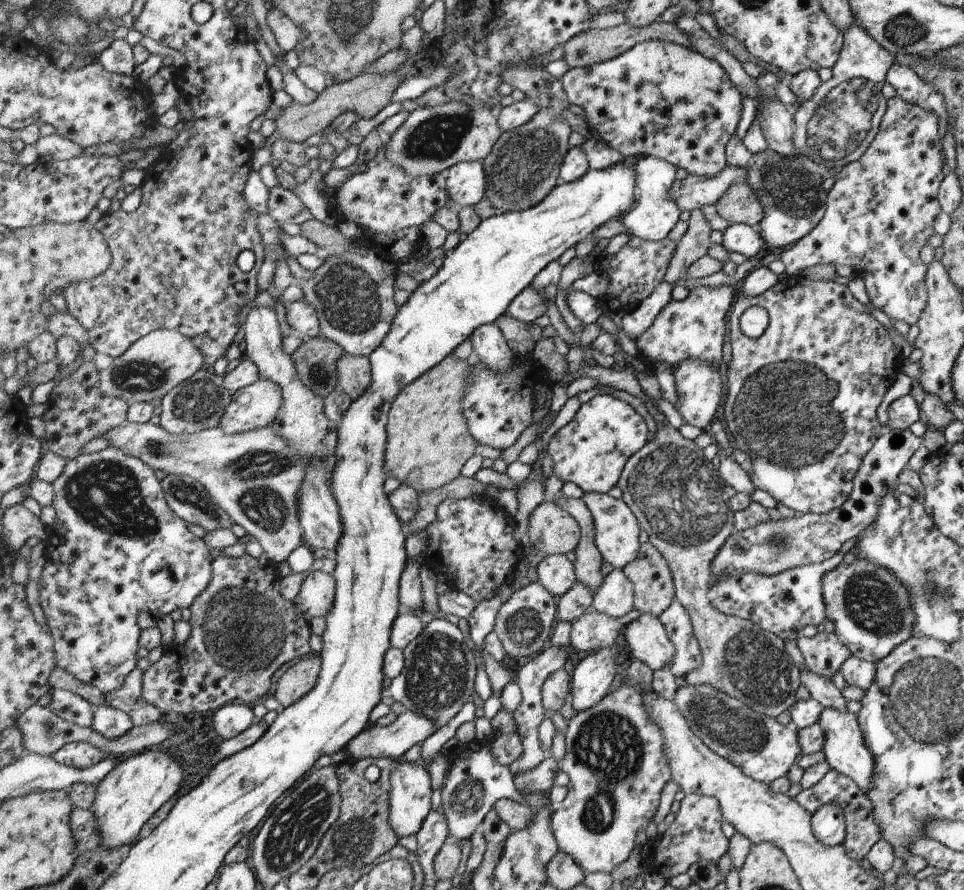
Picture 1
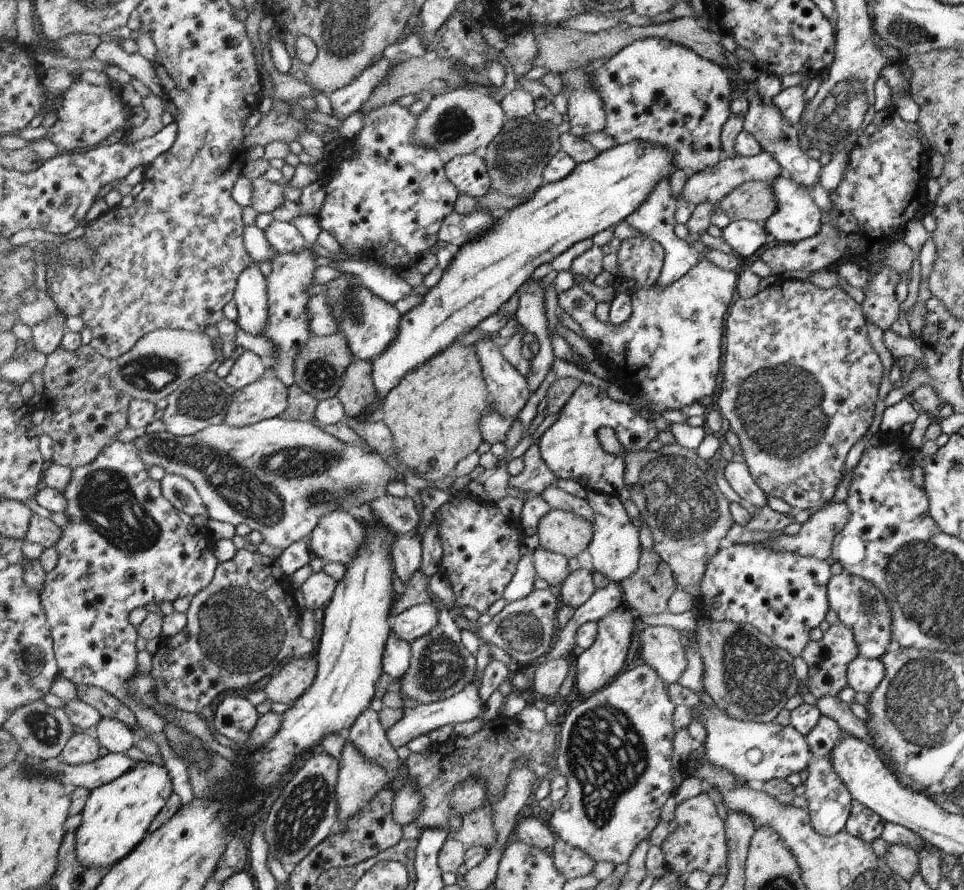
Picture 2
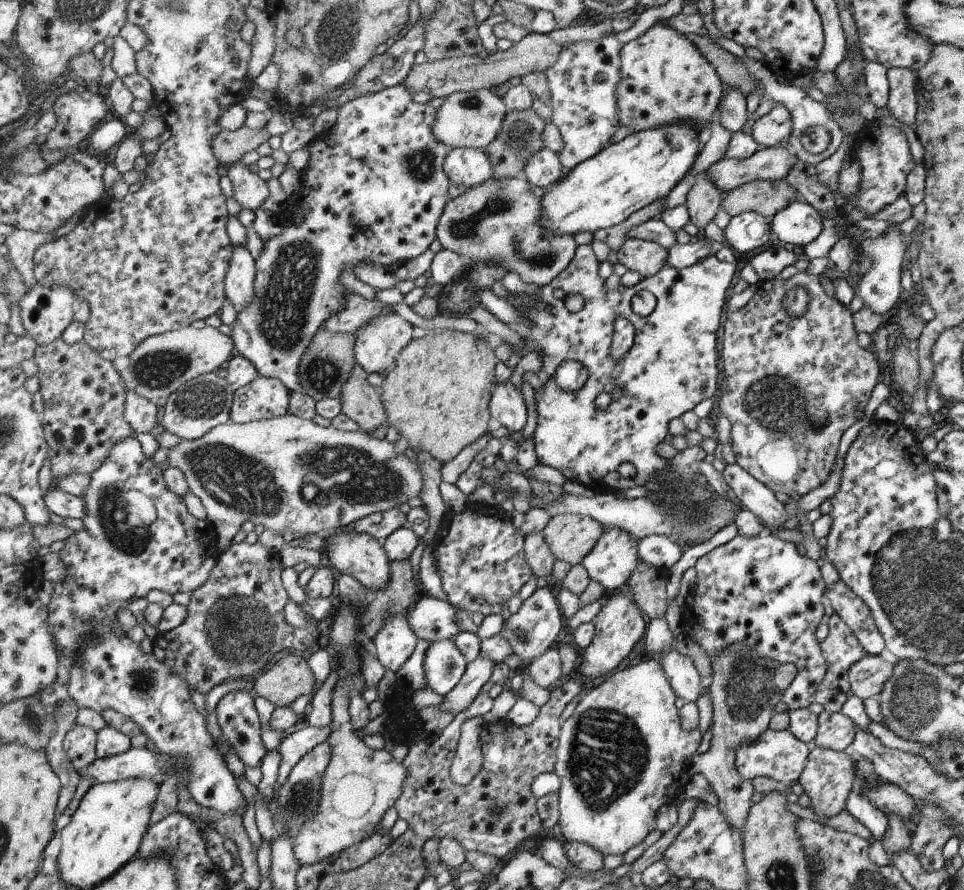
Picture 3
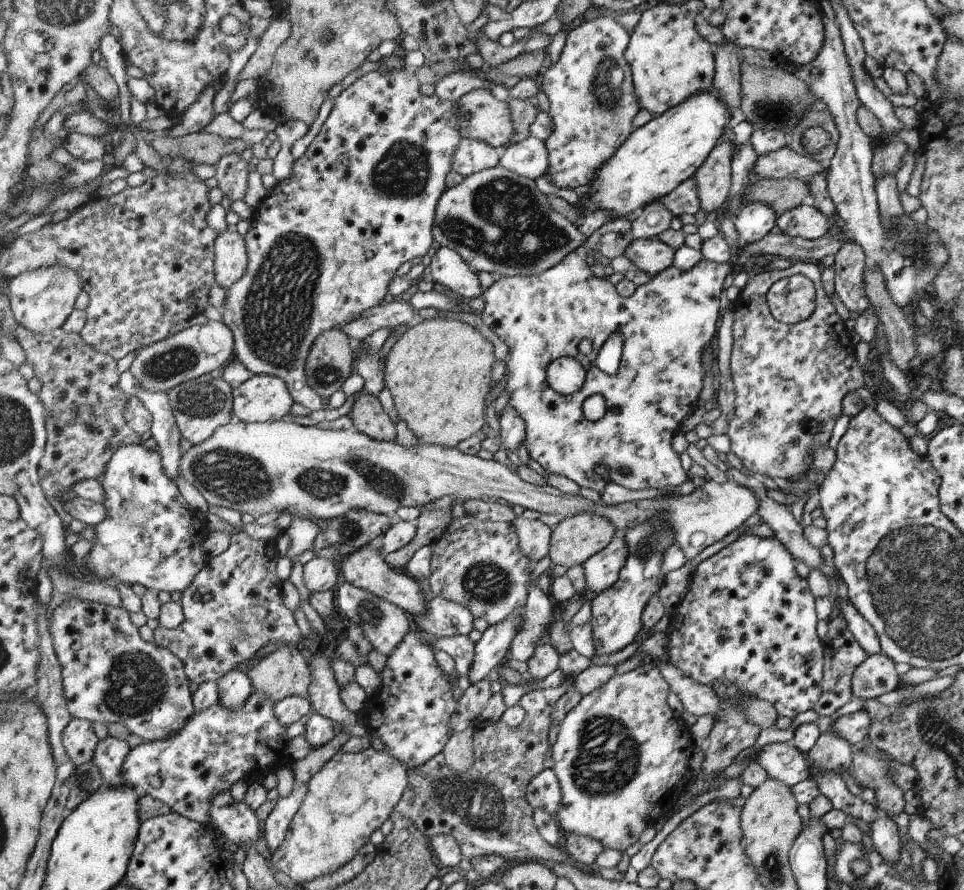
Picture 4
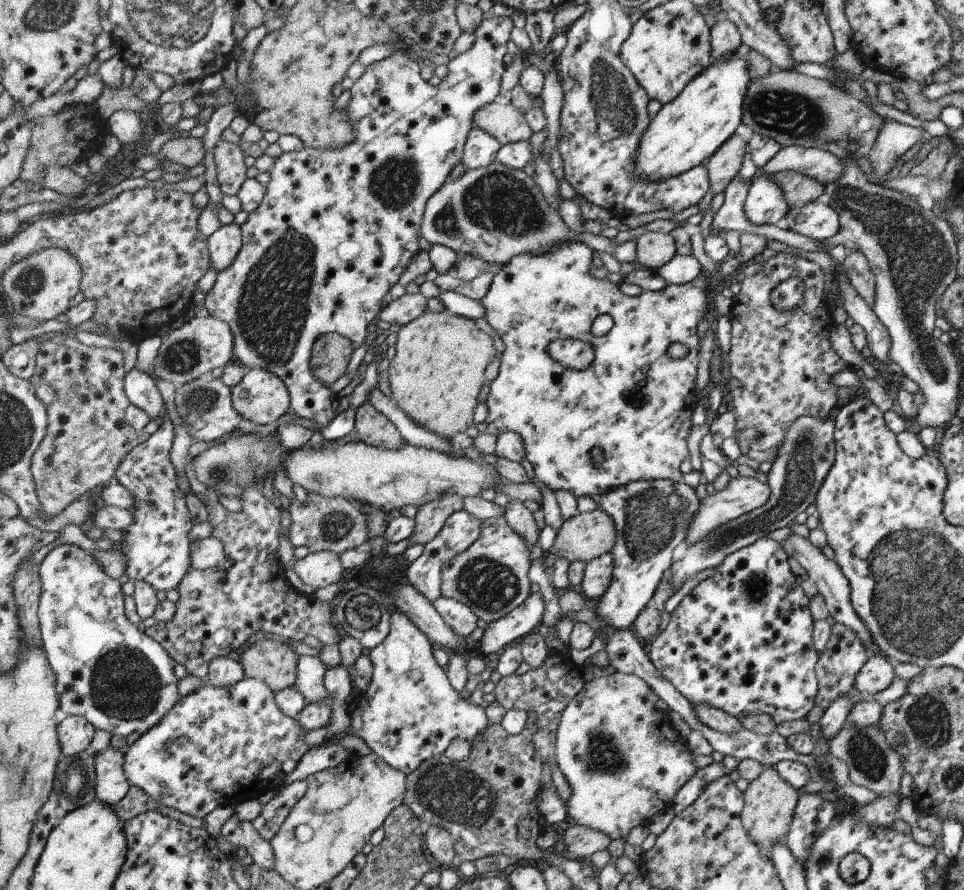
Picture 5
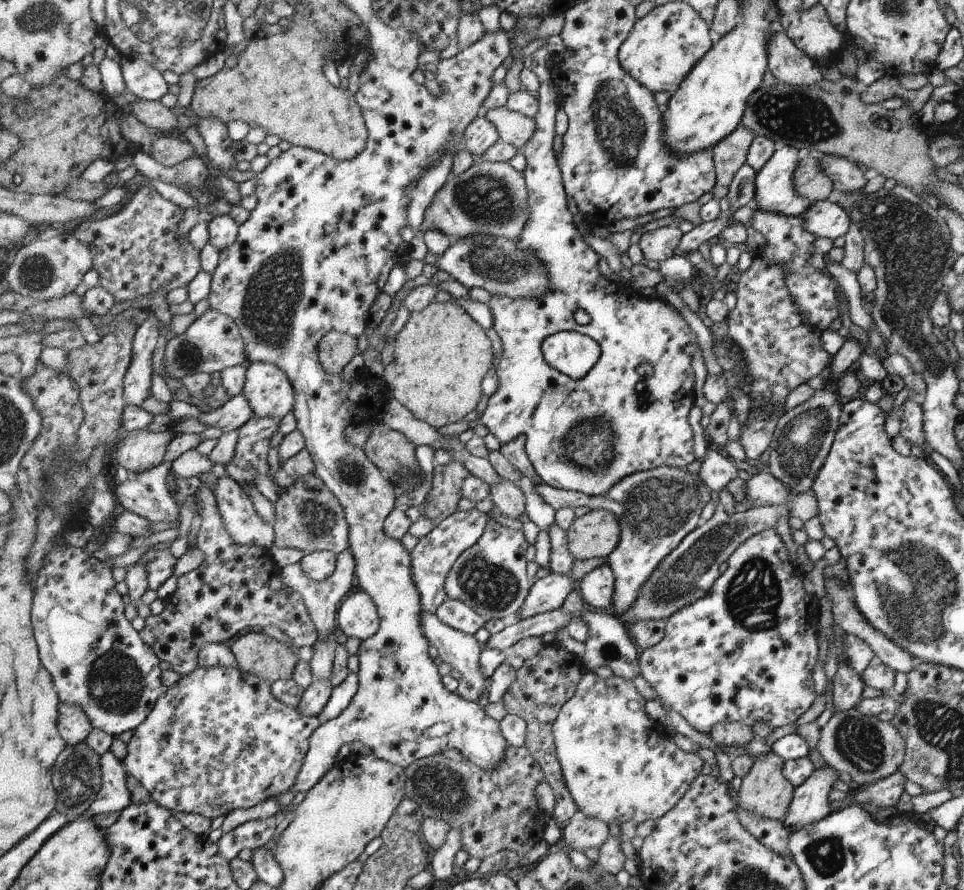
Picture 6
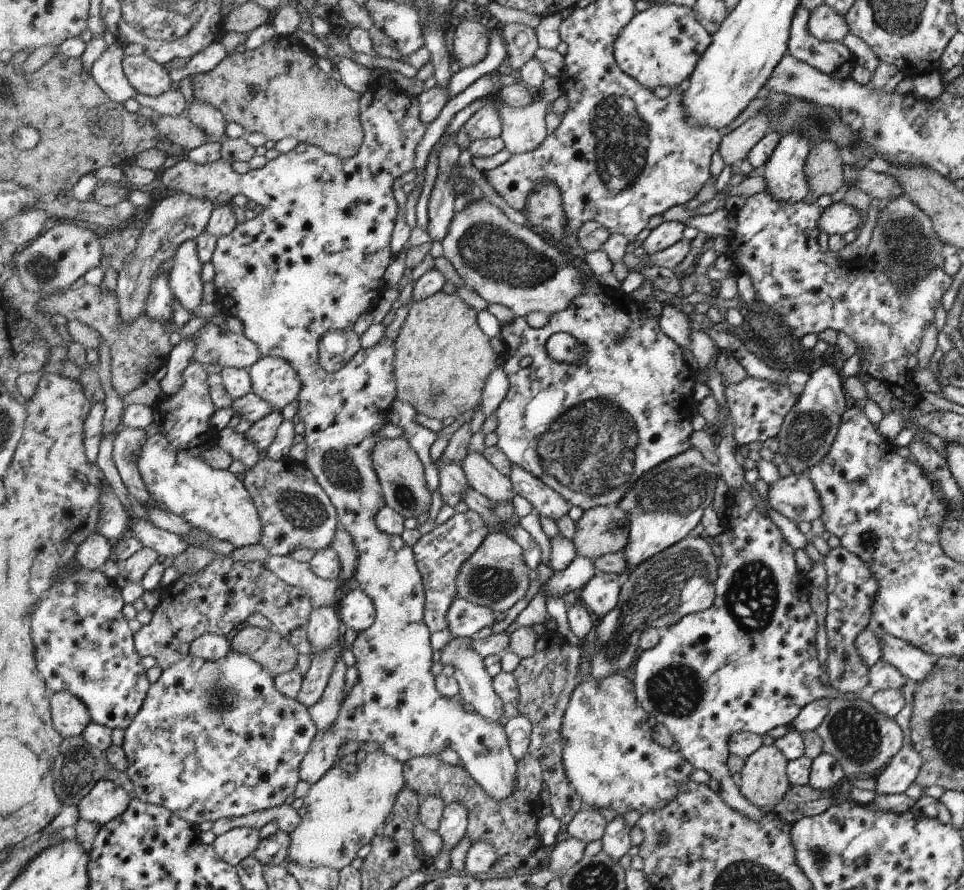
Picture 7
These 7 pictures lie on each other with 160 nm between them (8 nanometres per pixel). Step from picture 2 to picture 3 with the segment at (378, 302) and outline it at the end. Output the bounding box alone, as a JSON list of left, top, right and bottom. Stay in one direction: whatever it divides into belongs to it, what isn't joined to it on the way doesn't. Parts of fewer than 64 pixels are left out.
[353,311,414,374]

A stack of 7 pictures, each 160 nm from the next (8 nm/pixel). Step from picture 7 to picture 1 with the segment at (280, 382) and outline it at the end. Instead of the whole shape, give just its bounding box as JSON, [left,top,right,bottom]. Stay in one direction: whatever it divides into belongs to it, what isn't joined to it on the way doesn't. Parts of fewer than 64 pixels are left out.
[219,379,284,435]

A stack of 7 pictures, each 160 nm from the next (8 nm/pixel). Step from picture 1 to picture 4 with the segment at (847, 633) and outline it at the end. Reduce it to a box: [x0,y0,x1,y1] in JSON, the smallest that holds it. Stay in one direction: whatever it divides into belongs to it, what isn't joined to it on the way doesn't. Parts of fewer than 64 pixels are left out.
[833,595,881,656]

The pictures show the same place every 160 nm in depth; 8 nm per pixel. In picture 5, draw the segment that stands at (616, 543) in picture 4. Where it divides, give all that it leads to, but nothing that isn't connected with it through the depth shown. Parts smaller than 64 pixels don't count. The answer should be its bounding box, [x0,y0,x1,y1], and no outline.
[582,552,613,599]

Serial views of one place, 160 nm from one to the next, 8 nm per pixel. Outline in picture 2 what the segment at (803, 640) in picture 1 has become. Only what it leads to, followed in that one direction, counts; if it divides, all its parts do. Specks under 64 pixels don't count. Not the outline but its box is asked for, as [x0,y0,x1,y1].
[800,620,858,699]

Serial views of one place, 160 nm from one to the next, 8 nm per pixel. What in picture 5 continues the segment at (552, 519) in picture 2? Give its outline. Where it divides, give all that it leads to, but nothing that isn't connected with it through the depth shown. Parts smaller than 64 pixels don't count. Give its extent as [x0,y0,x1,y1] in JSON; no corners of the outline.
[548,506,617,563]

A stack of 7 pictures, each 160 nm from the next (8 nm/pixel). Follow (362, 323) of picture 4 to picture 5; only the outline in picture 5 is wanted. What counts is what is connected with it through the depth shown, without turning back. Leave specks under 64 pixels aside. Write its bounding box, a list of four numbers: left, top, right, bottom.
[380,294,427,327]

